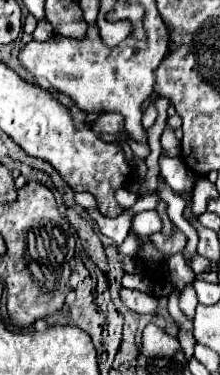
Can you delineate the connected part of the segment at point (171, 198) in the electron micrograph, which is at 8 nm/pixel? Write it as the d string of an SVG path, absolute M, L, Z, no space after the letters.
M158 175L158 189L156 189L156 193L162 197L162 201L166 203L166 211L168 211L168 217L170 217L170 221L186 235L186 247L184 247L184 251L182 251L182 255L184 255L184 259L186 259L186 265L190 265L192 263L192 257L196 255L196 245L198 245L198 233L194 231L194 227L190 225L190 223L186 223L186 219L184 219L184 209L186 209L186 201L180 197L180 195L176 195L174 191L172 191L172 187Z

